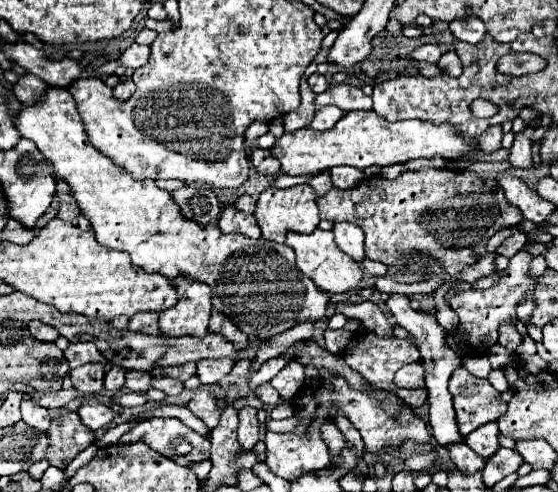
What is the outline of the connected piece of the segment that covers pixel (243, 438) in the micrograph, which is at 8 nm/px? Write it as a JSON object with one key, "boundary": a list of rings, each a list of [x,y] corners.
{"boundary":[[[244,406],[238,412],[240,426],[238,426],[238,442],[242,448],[252,450],[252,446],[258,442],[258,418],[256,418],[256,408]]]}

